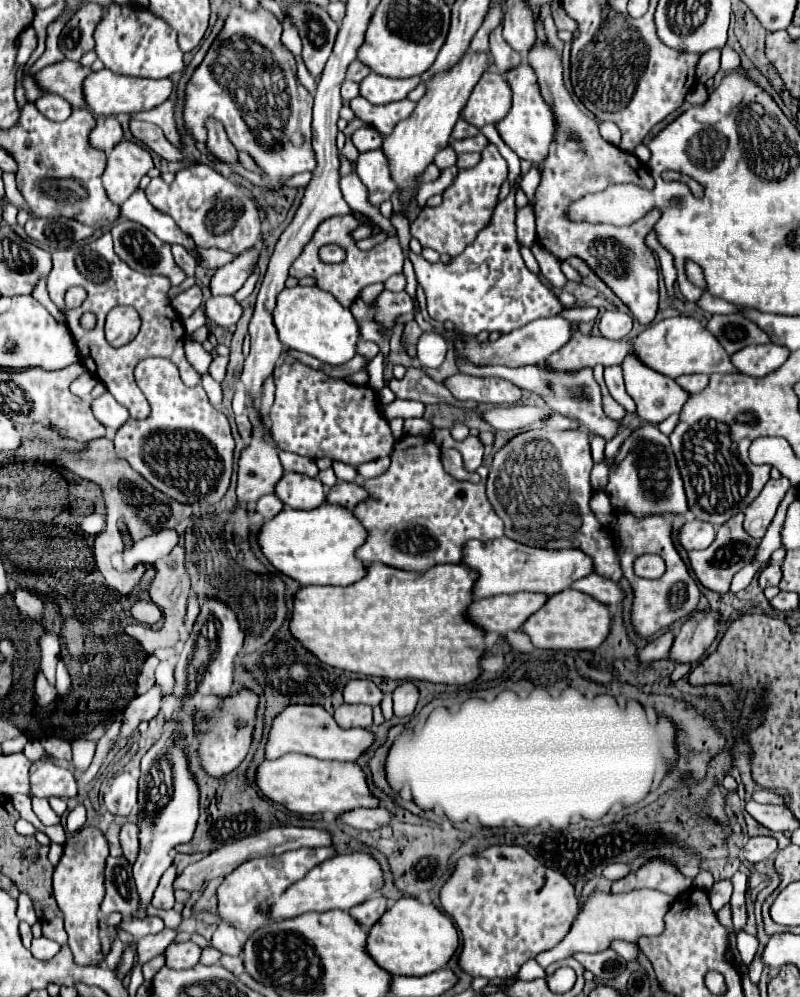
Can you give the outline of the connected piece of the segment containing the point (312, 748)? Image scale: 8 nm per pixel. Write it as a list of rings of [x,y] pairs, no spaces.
[[[289,704],[271,722],[271,730],[267,734],[267,744],[265,744],[265,758],[275,760],[287,752],[297,752],[297,754],[305,754],[305,756],[315,756],[319,760],[353,762],[363,754],[365,748],[371,746],[371,742],[373,742],[373,738],[367,730],[341,728],[333,720],[333,716],[317,704]]]

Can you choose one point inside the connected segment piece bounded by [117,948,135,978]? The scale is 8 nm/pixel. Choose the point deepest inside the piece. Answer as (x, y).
(128, 958)

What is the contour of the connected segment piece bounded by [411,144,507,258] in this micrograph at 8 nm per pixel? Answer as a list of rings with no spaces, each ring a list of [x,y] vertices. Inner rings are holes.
[[[487,144],[481,152],[481,162],[473,168],[459,170],[453,184],[443,192],[443,202],[435,208],[423,208],[419,218],[411,224],[411,236],[421,242],[423,248],[433,248],[439,254],[449,254],[455,258],[473,242],[473,238],[483,230],[493,214],[493,206],[499,202],[499,188],[507,178],[507,162],[499,154],[495,144]]]

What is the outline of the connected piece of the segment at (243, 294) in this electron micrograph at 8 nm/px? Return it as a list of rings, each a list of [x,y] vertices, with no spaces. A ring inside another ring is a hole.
[[[256,269],[253,270],[247,281],[245,282],[242,289],[240,289],[235,295],[234,298],[237,302],[242,302],[245,298],[247,298],[255,288],[255,285],[259,279],[259,274]]]

